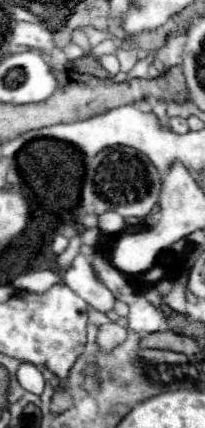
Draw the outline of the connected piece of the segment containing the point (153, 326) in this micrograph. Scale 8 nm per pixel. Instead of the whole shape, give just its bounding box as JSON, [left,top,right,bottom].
[119,294,169,334]

